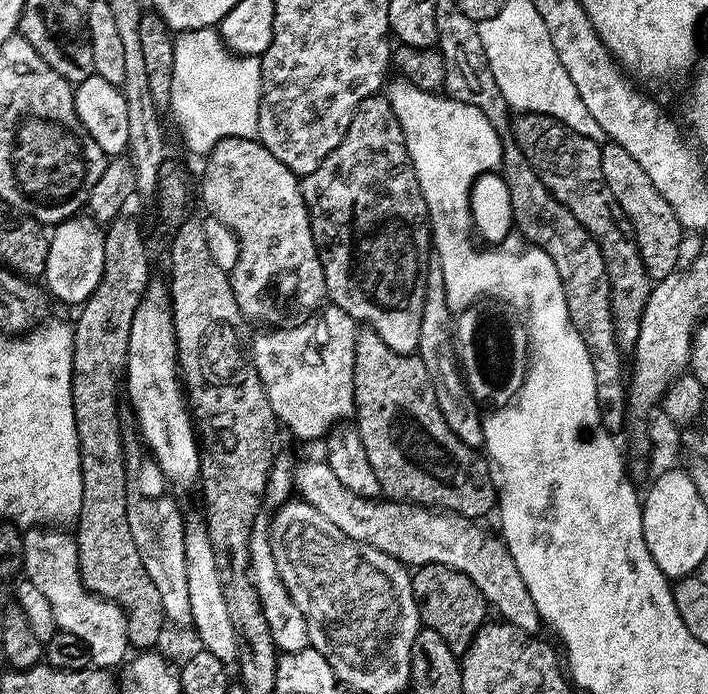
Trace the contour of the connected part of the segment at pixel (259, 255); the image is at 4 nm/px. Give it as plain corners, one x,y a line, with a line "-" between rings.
222,138
207,153
204,164
204,177
198,180
198,196
204,199
204,208
211,219
222,222
238,238
238,262
231,270
232,290
240,307
240,315
245,321
257,320
260,326
276,326
281,323
280,311
287,306
288,300
296,296
300,308
316,310
325,303
324,271
318,258
316,243
312,237
310,218
306,202
302,198
300,180
259,139

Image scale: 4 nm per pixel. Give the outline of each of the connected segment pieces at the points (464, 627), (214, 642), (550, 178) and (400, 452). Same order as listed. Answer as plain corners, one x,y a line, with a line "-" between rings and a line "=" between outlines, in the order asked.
421,564
411,573
413,593
420,609
420,623
434,630
450,646
456,657
463,657
474,634
486,623
490,605
482,590
458,570
441,564
=
192,527
185,534
186,578
189,579
190,614
192,628
199,636
202,647
223,664
233,665
237,659
237,646
233,622
230,620
224,601
224,585
220,583
220,567
216,565
216,555
208,537
207,527
=
537,112
513,115
511,135
518,147
533,148
538,152
534,175
598,242
606,262
608,284
612,288
612,325
616,331
616,345
620,347
621,353
631,353
638,342
640,319
646,310
654,281
642,262
630,218
626,218
622,206
618,206
618,198
614,198
614,190
610,190
606,174
602,174
601,145
590,138
573,136
571,128
558,118
=
361,331
356,337
354,400
354,427
360,433
362,446
366,446
366,458
370,458
374,478
378,478
380,491
387,499
423,504
425,508
473,518
484,518
480,516
497,507
498,488
489,461
477,449
466,446
466,442
446,426
446,418
442,418
436,401
432,374
419,355
390,350
376,332

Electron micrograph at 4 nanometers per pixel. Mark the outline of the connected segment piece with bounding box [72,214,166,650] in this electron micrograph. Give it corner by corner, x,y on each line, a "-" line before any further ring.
121,214
119,215
114,221
112,221
111,224
107,225
106,231
104,233
105,236
105,272
102,274
101,281
99,282
97,289
94,290
93,294
85,303
82,305
82,307
79,309
80,317
77,318
76,324
74,323
74,331
72,333
72,405
74,406
74,418
76,419
76,429
78,430
78,442
80,443
80,469
82,470
82,510
80,511
80,518
76,521
74,525
74,535
76,538
76,545
78,546
78,564
80,566
80,577
82,578
82,582
89,590
91,590
94,595
101,596
102,598
106,598
110,602
114,602
119,606
120,609
124,611
126,614
126,618
128,619
128,643
131,645
133,649
136,650
152,650
157,647
157,644
159,642
159,634
163,629
166,627
166,619
165,614
163,610
163,604
162,604
162,597
160,594
158,594
158,589
156,586
154,586
154,582
150,580
150,575
146,572
146,567
142,564
142,558
138,556
138,549
134,544
133,535
130,534
130,527
129,523
127,522
126,518
126,502
127,502
127,470
126,470
126,462
124,461
124,454
123,454
123,434
121,432
121,423
122,423
122,416
120,416
120,398
122,402
122,396
120,393
120,396
116,391
121,391
122,388
122,373
125,371
126,368
126,361
128,358
128,343
130,342
130,322
134,322
134,314
138,310
138,306
140,305
140,301
144,295
144,291
147,290
149,283
150,283
150,277
148,277
148,248
146,245
144,245
144,236
142,233
140,233
140,224
138,221
135,220
132,216
127,216
127,214

